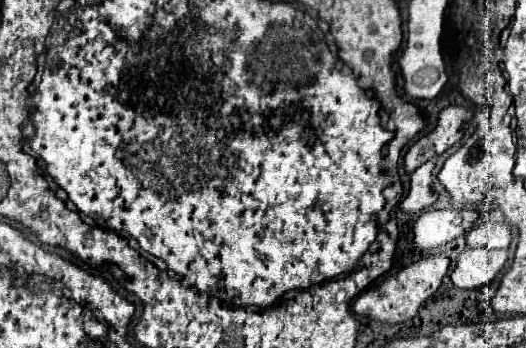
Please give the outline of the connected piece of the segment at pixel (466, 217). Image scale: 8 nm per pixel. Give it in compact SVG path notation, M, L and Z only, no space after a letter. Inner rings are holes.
M430 210L414 224L414 244L420 250L436 250L446 242L466 234L478 212L474 210Z

